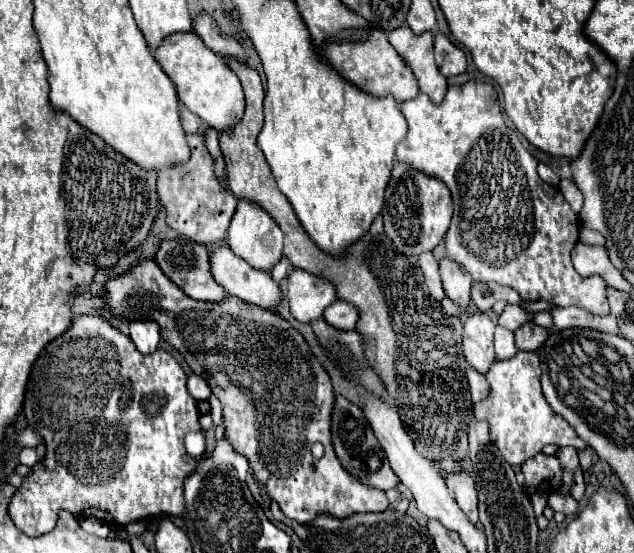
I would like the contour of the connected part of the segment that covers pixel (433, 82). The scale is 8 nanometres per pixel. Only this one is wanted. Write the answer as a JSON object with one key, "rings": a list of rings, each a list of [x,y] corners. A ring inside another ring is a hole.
{"rings":[[[404,24],[400,30],[392,30],[388,34],[388,40],[412,68],[414,76],[420,82],[420,92],[428,94],[432,102],[442,102],[448,82],[434,62],[434,34],[412,34],[410,26]]]}

